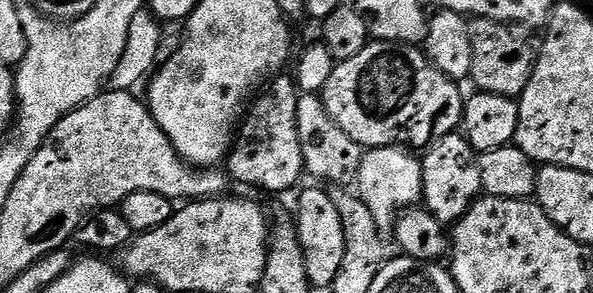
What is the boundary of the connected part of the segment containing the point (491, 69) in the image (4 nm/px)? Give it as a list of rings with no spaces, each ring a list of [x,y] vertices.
[[[470,20],[472,38],[472,70],[470,80],[479,92],[521,97],[522,91],[534,73],[540,51],[539,37],[534,37],[535,29],[524,24],[505,20]]]

